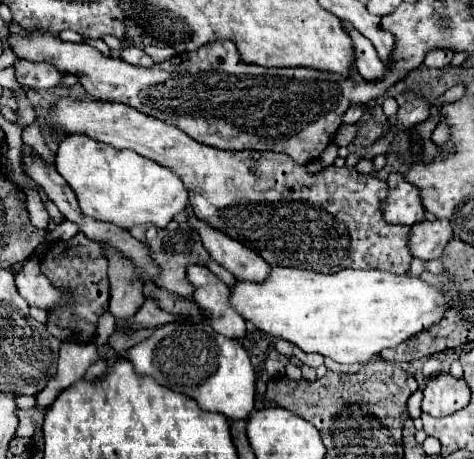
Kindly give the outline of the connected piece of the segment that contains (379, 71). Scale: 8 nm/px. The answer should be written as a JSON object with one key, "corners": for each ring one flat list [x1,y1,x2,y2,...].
{"corners":[[345,24,345,28,355,44,355,52,357,52,355,66,359,70,359,74,365,80,383,80,385,78,385,64,379,60,375,48,371,48,371,42,365,36,359,36,359,32,355,32,355,28,351,28,349,24]]}

